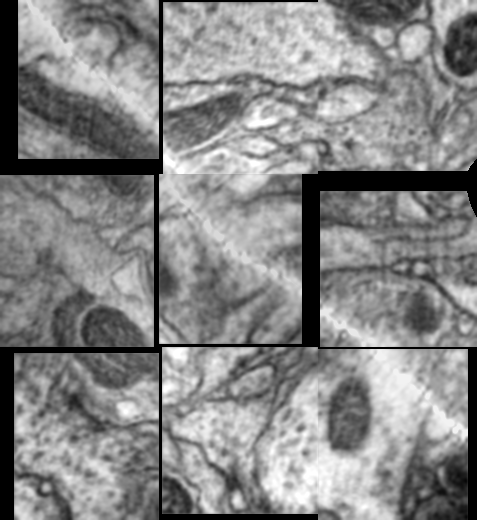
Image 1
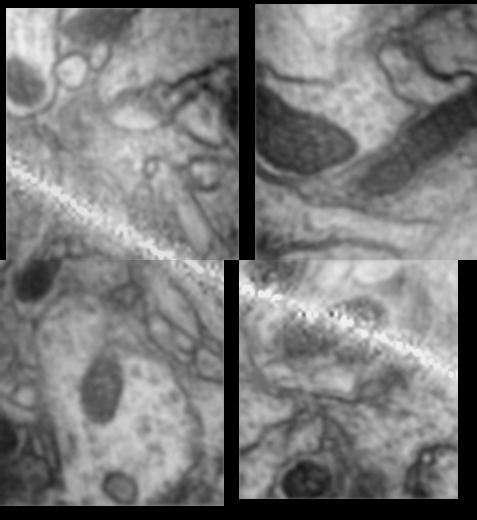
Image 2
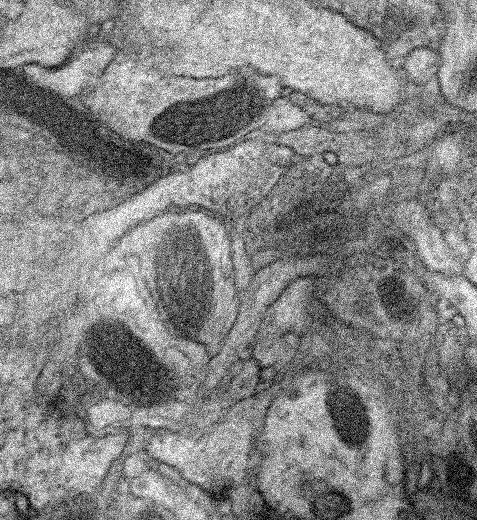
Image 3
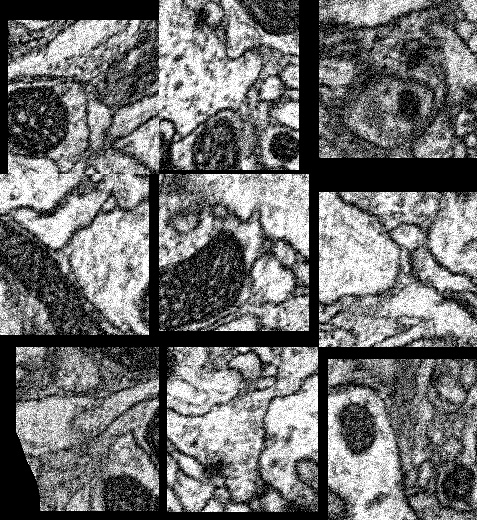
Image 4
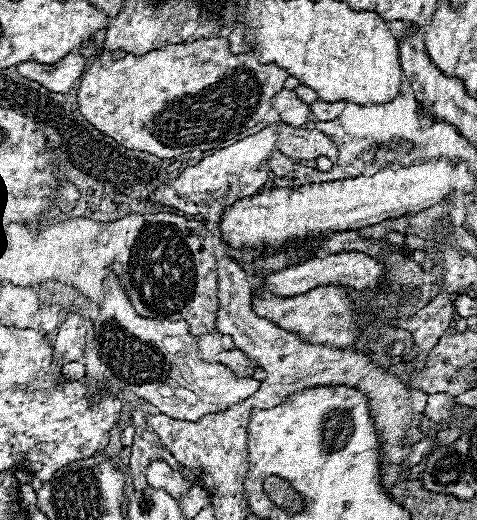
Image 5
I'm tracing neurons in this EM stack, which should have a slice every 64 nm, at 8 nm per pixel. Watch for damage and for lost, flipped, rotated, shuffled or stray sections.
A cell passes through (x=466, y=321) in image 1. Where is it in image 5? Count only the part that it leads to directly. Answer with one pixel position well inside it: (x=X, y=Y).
(x=466, y=306)

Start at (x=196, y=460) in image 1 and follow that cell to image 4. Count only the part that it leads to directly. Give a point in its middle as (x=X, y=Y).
(x=195, y=496)

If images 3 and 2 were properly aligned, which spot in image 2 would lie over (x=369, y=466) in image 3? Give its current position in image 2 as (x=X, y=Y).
(x=86, y=442)

